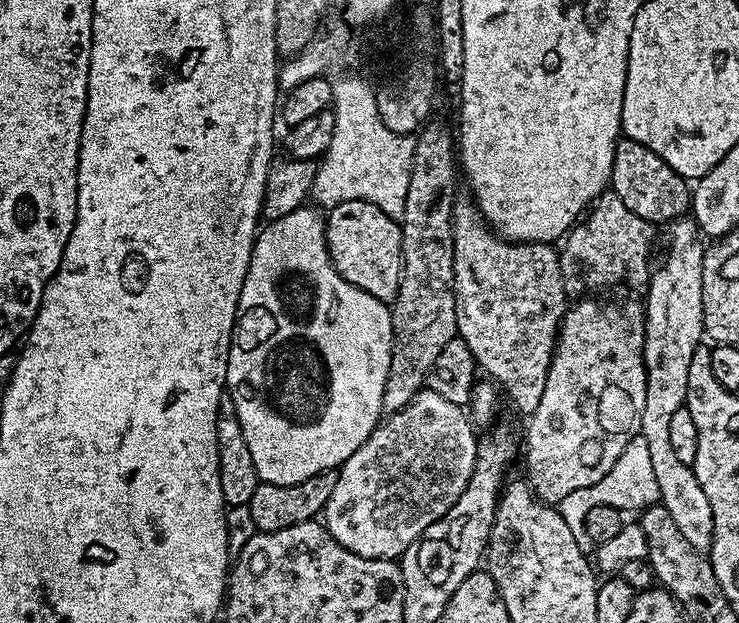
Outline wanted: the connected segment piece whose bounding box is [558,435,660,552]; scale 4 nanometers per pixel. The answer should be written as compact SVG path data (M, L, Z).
M639 435L629 442L626 450L622 450L622 454L618 454L618 462L614 462L614 466L610 466L610 470L606 474L606 478L602 478L602 482L594 482L594 486L574 490L574 494L566 494L566 498L560 500L558 507L562 518L566 518L566 526L570 526L574 538L578 541L578 550L588 552L590 541L586 534L586 514L590 514L590 510L594 510L594 506L614 506L621 510L629 510L628 508L643 510L657 503L659 499L660 491L650 462L650 450L646 446L644 437Z

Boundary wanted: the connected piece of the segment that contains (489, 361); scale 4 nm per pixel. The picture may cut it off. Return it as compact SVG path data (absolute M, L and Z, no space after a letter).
M471 198L457 199L452 208L452 241L454 242L454 294L456 295L456 334L458 339L466 342L470 354L476 360L481 369L489 372L491 379L501 389L506 388L513 404L521 412L524 418L534 414L538 410L538 402L542 402L542 394L546 390L546 382L550 374L550 362L552 351L556 348L556 338L560 331L560 322L566 311L566 297L564 295L564 283L562 282L562 270L560 269L560 254L552 244L521 244L514 240L505 240L497 236L487 224L484 216L476 207L475 200Z

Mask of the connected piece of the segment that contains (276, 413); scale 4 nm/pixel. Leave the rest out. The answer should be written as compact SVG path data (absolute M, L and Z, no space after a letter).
M305 206L286 214L282 218L265 223L256 233L256 245L252 248L250 266L246 270L246 282L242 286L240 301L236 307L236 325L232 331L230 358L226 370L227 395L234 402L234 410L238 410L238 422L242 422L242 434L246 434L246 446L250 446L250 458L254 458L254 470L258 470L261 481L265 484L290 486L294 482L302 482L325 468L339 469L341 464L370 438L370 434L380 423L384 407L382 406L382 390L386 386L386 374L390 370L390 354L392 353L392 314L389 305L383 300L366 294L366 290L358 290L350 282L346 282L336 272L328 253L328 243L324 226L325 217L315 207Z

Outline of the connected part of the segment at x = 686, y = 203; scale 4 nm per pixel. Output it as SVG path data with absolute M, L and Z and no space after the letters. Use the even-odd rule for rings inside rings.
M627 138L616 145L610 191L622 198L622 206L626 206L630 214L638 214L638 218L646 218L654 226L667 226L673 220L687 217L692 206L689 181L666 166L654 150Z

